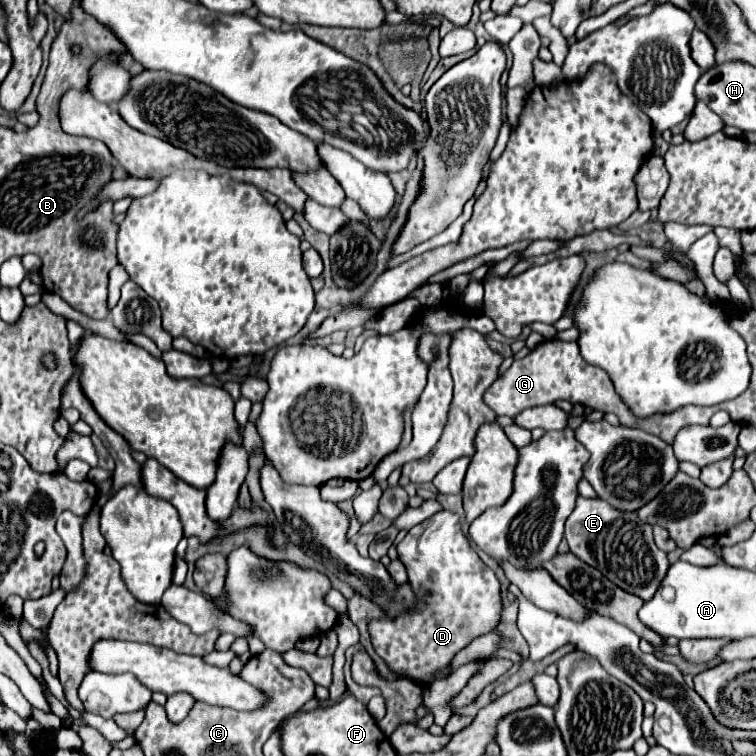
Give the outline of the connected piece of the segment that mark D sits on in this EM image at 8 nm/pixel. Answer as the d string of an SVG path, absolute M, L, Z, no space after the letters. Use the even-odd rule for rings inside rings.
M441 510L435 516L423 520L421 524L413 526L403 542L397 546L399 558L409 570L409 582L417 592L419 606L415 612L403 614L397 620L373 620L369 624L371 640L377 654L397 672L405 674L409 680L423 684L433 680L433 672L443 670L449 660L465 648L473 638L491 632L499 622L501 614L501 596L499 596L499 580L491 568L487 568L477 552L469 546L469 540L461 532L461 518L449 510Z

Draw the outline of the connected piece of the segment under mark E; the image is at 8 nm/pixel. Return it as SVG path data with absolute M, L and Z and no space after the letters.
M577 496L575 510L565 522L565 538L579 560L597 568L613 584L643 600L651 600L669 568L667 554L653 542L651 526L639 520L635 512L619 512L599 498Z

